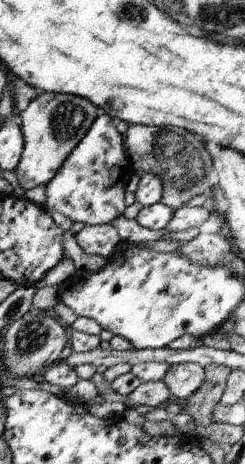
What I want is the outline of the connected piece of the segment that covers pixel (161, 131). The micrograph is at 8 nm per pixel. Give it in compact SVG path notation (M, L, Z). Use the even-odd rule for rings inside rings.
M133 124L125 132L124 148L134 170L145 174L157 174L163 184L160 203L174 211L185 207L185 203L198 195L208 195L211 184L207 176L213 170L212 157L205 148L205 141L200 142L197 134L181 128L157 128Z

